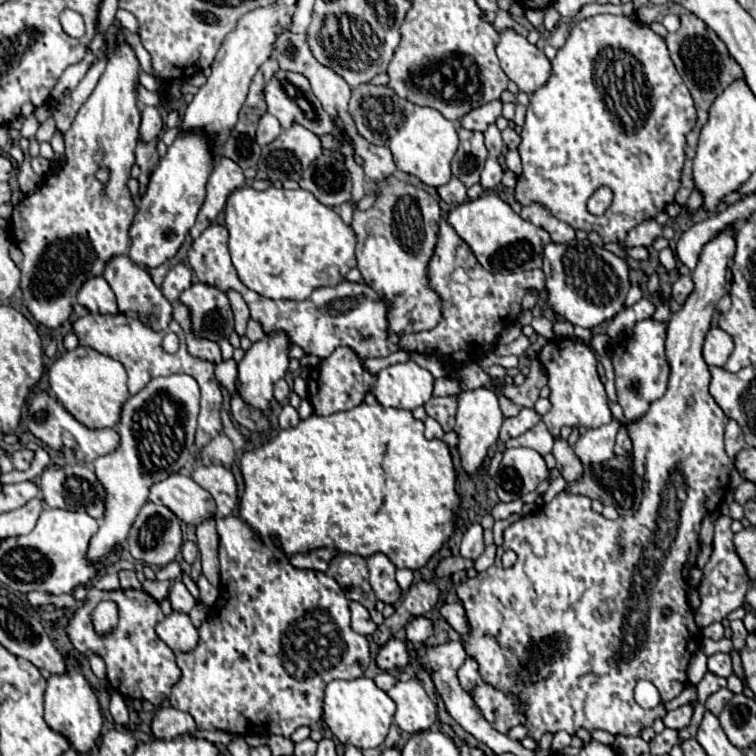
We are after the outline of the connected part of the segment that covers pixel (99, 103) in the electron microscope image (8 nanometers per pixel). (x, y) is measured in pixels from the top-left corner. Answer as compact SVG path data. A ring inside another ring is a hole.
M116 23L114 35L116 35L116 47L108 57L106 71L102 73L88 101L80 107L76 119L72 121L72 127L64 135L64 143L66 143L64 167L58 167L58 171L52 173L36 193L26 195L14 207L14 215L12 215L14 241L24 253L24 259L18 265L22 273L22 283L20 283L22 299L30 309L30 313L34 315L34 319L50 329L56 329L70 317L72 301L80 285L88 277L100 275L110 257L128 253L128 245L130 245L130 227L134 223L136 205L126 187L126 181L130 179L130 167L134 165L134 149L138 143L138 129L140 129L140 107L136 97L136 87L140 83L138 81L140 65L132 45L126 43L124 27L120 23ZM98 167L108 167L112 171L112 177L106 185L102 185L96 179Z

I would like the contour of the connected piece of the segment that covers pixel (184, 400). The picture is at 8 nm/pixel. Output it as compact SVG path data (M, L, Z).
M190 375L156 377L142 391L128 397L116 425L116 433L120 435L118 447L94 461L96 477L106 487L108 501L100 529L90 541L90 561L108 555L114 547L124 543L140 507L148 501L150 485L178 473L186 463L192 461L198 409L200 387Z

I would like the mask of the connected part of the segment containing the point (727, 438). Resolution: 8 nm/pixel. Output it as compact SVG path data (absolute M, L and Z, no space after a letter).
M728 421L726 433L724 433L724 445L726 445L726 453L730 457L734 457L740 449L746 447L744 433L742 433L742 429L740 429L740 425L736 421Z

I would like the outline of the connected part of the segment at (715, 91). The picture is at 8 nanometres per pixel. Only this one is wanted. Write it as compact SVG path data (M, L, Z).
M684 13L682 17L682 25L676 33L666 35L666 45L670 51L670 57L680 73L680 77L684 79L686 87L692 93L692 99L696 103L696 111L698 111L698 121L696 127L688 133L688 145L686 145L686 161L682 170L681 186L675 195L675 202L680 205L686 203L686 199L690 197L690 193L694 191L695 184L692 178L692 159L694 159L694 151L696 151L696 143L698 143L698 135L702 125L708 119L708 109L712 105L712 101L736 79L742 77L740 73L740 65L736 65L736 61L730 57L726 45L720 41L720 37L716 37L716 33L712 33L712 29L708 29L704 25L704 21L700 21L694 13Z

